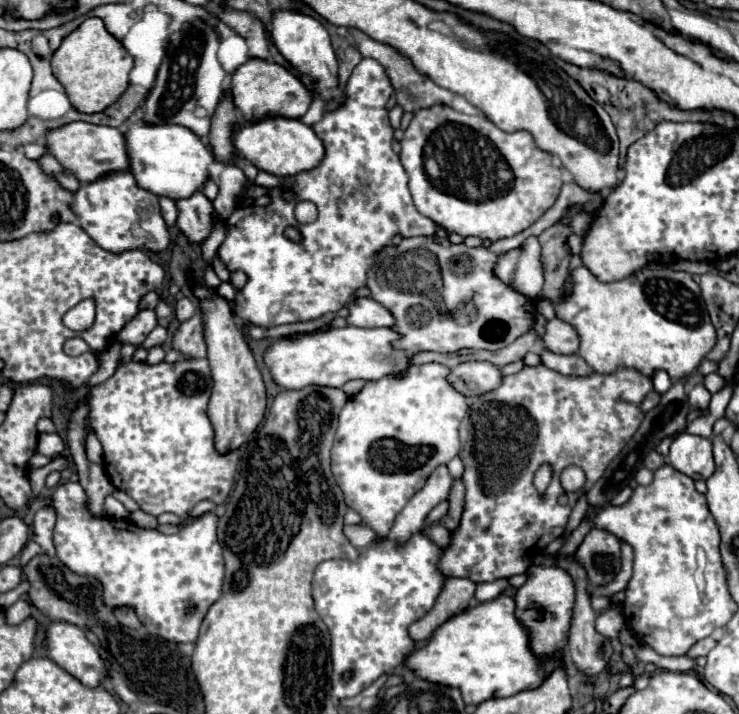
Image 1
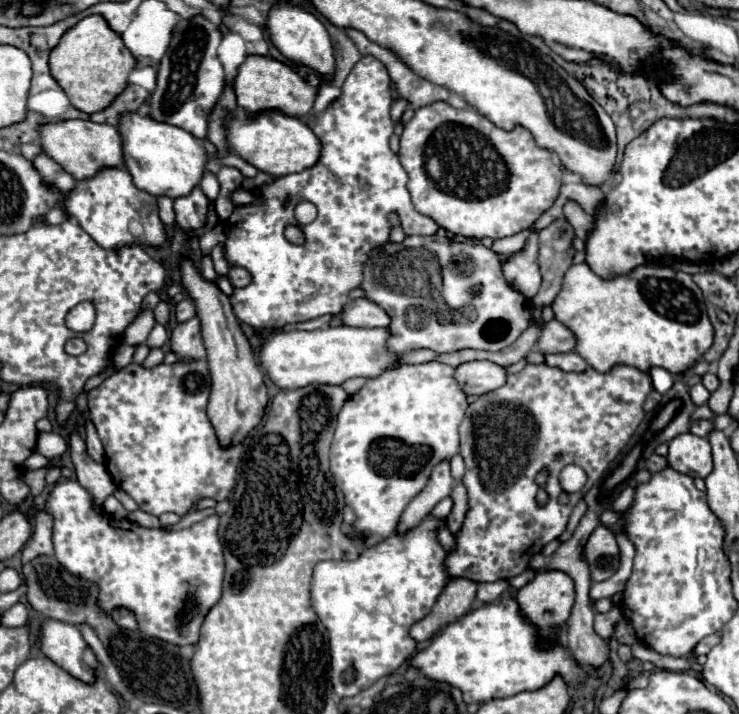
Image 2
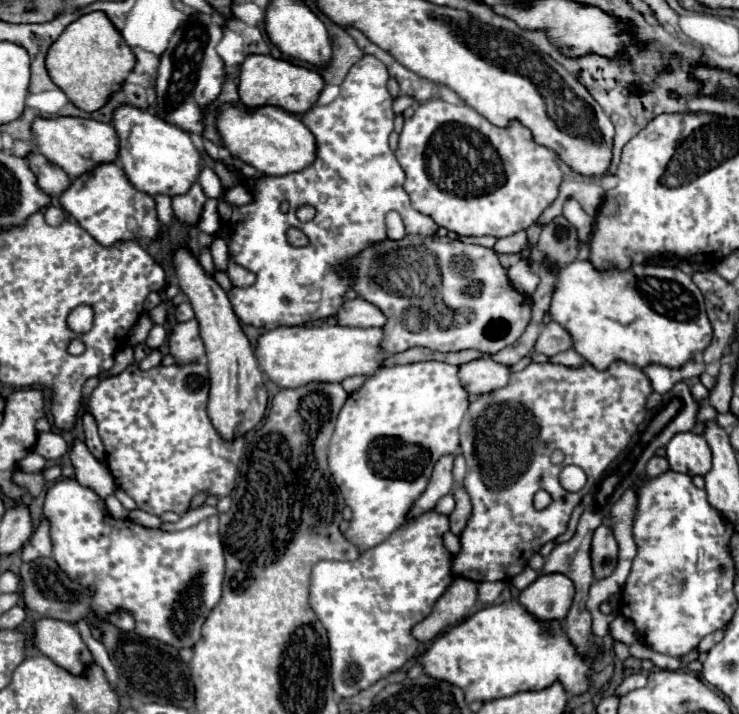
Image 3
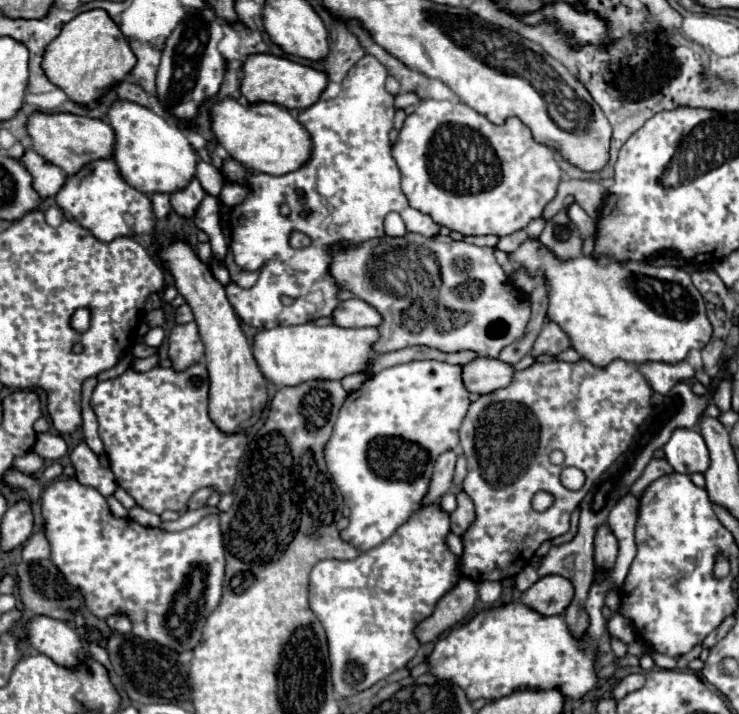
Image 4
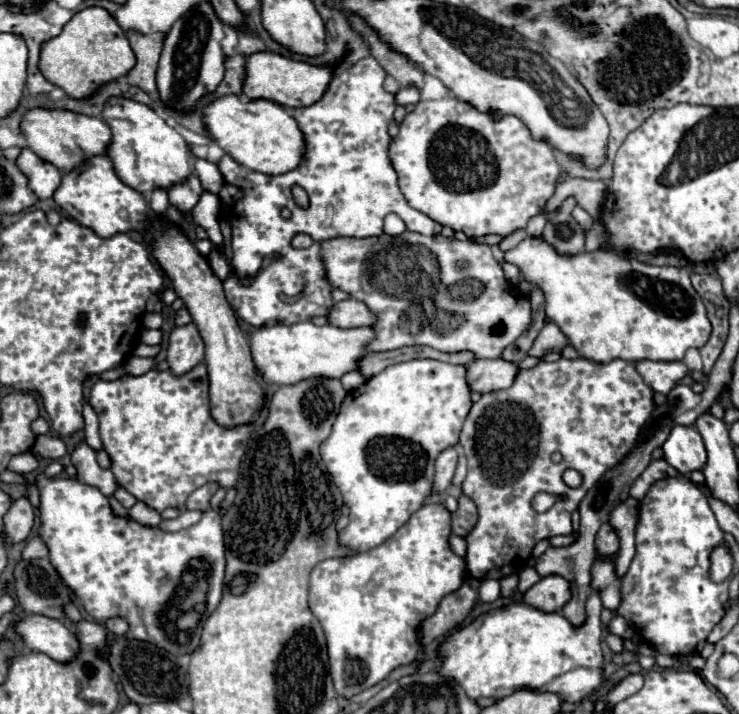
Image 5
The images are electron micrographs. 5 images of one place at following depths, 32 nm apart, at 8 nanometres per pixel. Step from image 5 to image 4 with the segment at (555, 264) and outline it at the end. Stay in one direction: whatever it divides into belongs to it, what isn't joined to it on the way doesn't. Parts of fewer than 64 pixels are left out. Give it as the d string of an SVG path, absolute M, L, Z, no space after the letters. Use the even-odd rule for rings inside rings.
M526 240L508 254L528 276L544 278L548 290L548 318L556 322L570 338L570 346L588 362L608 366L620 358L642 364L648 360L682 362L688 350L704 348L712 338L712 324L706 318L706 306L700 292L694 288L690 274L674 266L652 266L648 262L620 262L610 256L578 256L574 260L560 260L552 250L544 248L540 240Z

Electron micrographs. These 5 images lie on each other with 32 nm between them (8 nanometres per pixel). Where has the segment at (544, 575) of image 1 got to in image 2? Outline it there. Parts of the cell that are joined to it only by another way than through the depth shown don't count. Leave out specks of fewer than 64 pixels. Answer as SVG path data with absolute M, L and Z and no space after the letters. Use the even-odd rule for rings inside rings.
M544 570L544 572L538 572L536 578L518 592L516 600L520 604L522 614L532 624L538 626L540 636L544 640L552 642L552 640L558 640L558 634L560 634L562 626L566 624L566 620L570 616L570 610L572 610L572 604L574 604L574 584L572 584L572 578L568 574Z

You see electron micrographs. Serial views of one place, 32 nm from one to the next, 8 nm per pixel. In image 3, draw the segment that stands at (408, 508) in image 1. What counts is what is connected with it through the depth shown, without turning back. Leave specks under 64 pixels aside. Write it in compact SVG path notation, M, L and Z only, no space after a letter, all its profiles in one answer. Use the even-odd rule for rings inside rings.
M448 454L448 456L442 456L436 466L434 466L434 472L432 472L432 478L428 482L428 488L426 492L414 502L414 508L412 512L408 514L408 520L412 520L414 516L430 510L436 506L436 502L450 494L454 482L452 482L452 464L454 464L454 454Z

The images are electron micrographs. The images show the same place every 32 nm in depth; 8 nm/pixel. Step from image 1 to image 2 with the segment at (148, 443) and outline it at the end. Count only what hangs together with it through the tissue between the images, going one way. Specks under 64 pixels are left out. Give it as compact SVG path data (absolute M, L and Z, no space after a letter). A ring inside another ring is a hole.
M204 360L158 364L154 368L142 368L140 364L128 364L120 372L108 376L98 388L88 394L88 414L96 424L98 436L106 452L106 468L114 478L114 484L134 498L140 510L160 516L174 512L184 516L202 498L226 500L236 484L236 470L242 456L242 442L234 446L222 446L206 416L206 402L210 394L210 372Z

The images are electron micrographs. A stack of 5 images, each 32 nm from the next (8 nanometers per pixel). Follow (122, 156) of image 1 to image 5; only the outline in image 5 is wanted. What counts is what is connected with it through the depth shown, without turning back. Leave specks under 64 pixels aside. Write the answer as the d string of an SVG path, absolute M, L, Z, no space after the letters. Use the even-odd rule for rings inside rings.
M32 108L32 110L28 110L20 122L20 130L26 138L28 148L36 156L54 164L62 172L72 170L78 162L82 162L88 156L106 154L106 148L108 148L110 136L112 136L110 128L108 128L108 124L104 124L104 120L94 118L94 116L76 114L76 112L70 112L64 108L56 108L56 110Z

